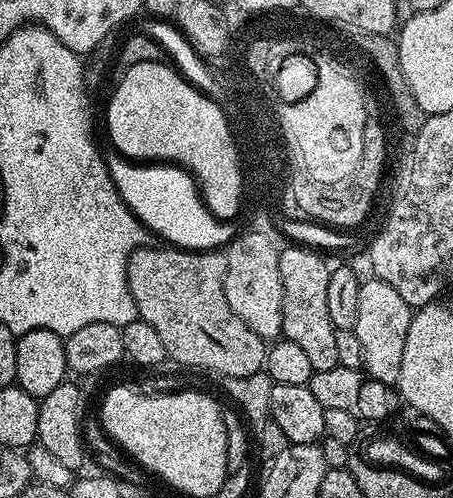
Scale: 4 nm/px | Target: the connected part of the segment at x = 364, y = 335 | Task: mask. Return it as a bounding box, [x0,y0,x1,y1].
[353,278,414,386]

